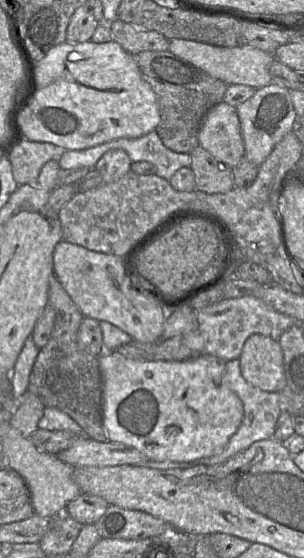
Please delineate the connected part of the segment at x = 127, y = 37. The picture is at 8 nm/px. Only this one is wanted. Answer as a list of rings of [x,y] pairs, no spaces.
[[[119,19],[112,22],[110,29],[113,41],[120,44],[130,54],[169,50],[170,40],[156,31],[141,29]]]

